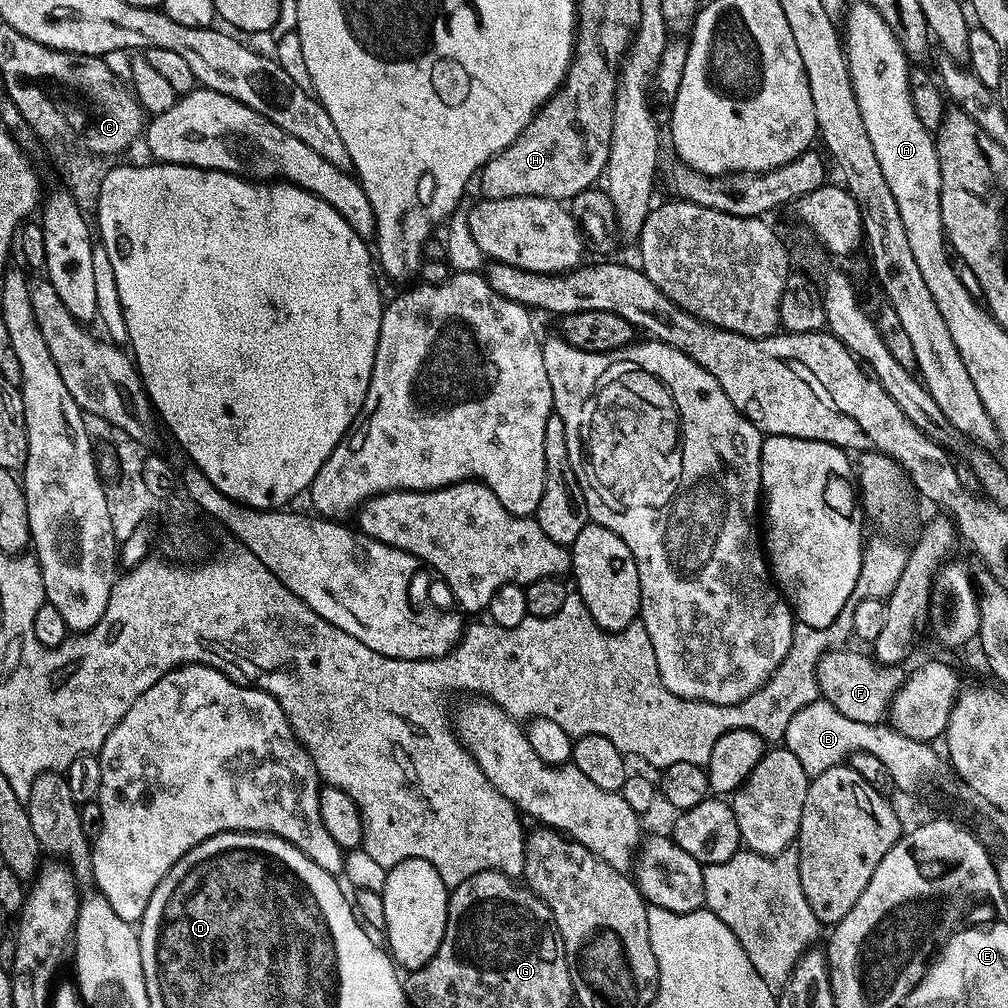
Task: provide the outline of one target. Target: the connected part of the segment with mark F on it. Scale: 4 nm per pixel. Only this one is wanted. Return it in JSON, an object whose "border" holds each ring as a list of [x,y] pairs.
{"border":[[[837,650],[828,652],[818,666],[820,695],[852,722],[877,724],[889,715],[896,695],[902,690],[906,672],[900,666],[881,666],[871,655]]]}

